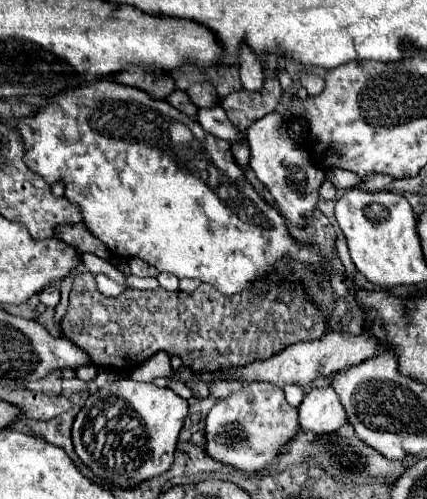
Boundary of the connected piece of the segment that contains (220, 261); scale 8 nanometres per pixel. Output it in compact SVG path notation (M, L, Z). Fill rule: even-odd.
M102 79L96 81L94 85L80 85L78 89L66 89L64 93L60 93L56 99L50 101L50 105L46 105L36 117L30 119L22 119L16 121L18 131L22 133L22 139L26 143L26 165L36 171L38 175L42 175L50 185L56 183L58 179L64 179L64 187L66 193L64 197L68 197L68 201L74 205L78 205L82 209L84 215L84 223L90 229L92 235L96 235L100 241L106 243L106 247L120 257L140 257L142 261L150 263L152 267L156 267L158 271L168 271L172 275L176 275L178 279L184 277L192 277L192 279L200 279L204 283L214 285L218 291L222 291L224 295L232 295L238 291L248 289L254 281L258 281L258 277L270 273L274 267L274 261L284 257L292 257L298 259L302 263L310 263L316 269L320 267L320 257L316 255L316 249L312 247L302 247L298 245L286 229L286 221L284 217L272 209L254 189L252 185L246 181L244 171L232 161L232 153L230 153L230 145L222 139L212 137L210 133L206 133L196 119L176 111L174 107L170 107L166 101L162 99L152 99L148 93L140 91L140 89L132 89L132 87L124 87L118 85L110 79Z

